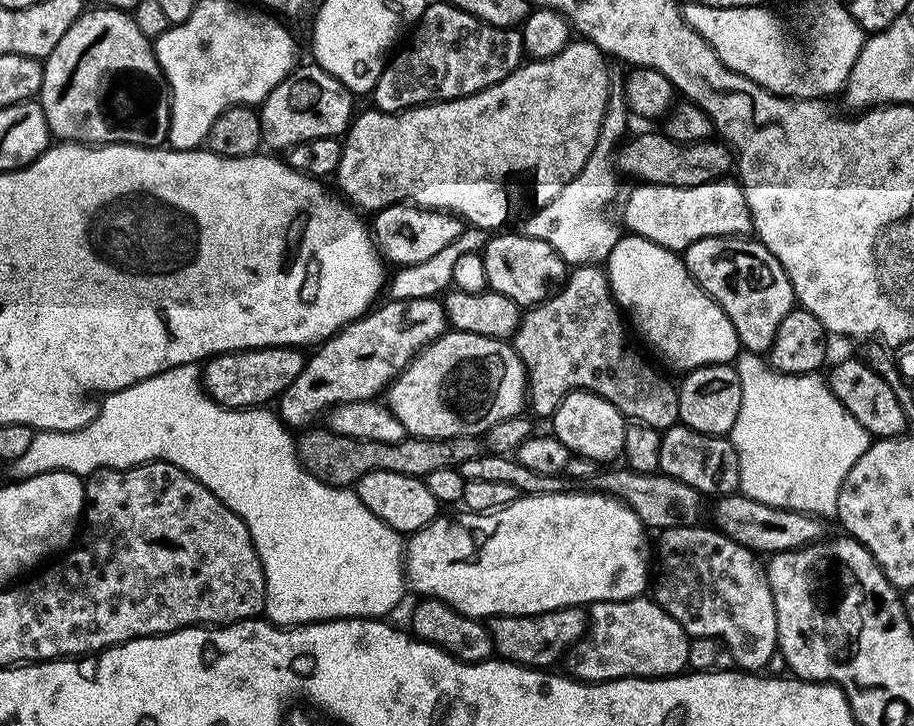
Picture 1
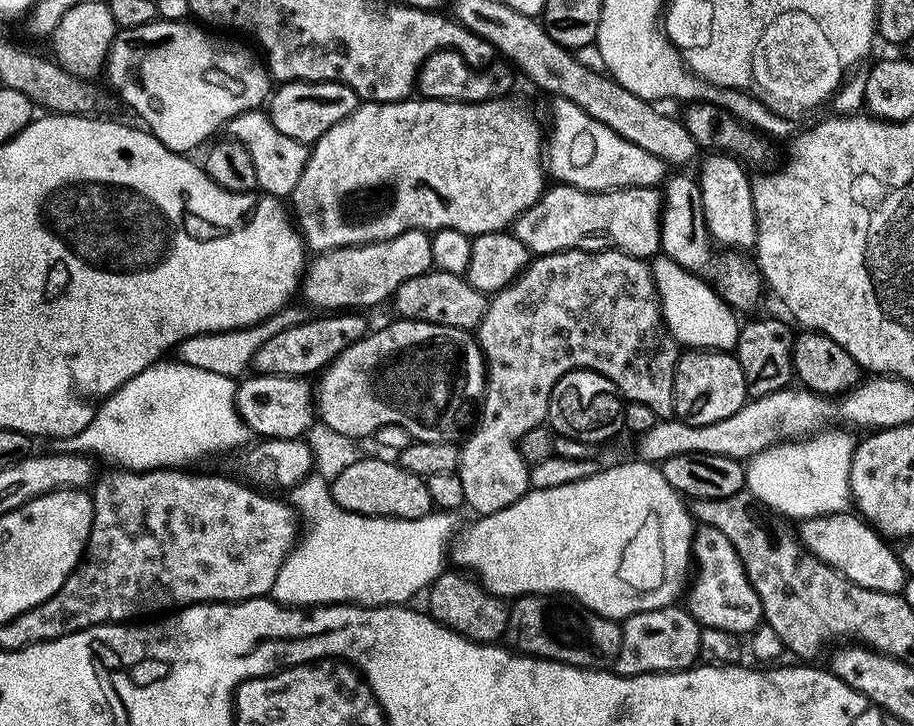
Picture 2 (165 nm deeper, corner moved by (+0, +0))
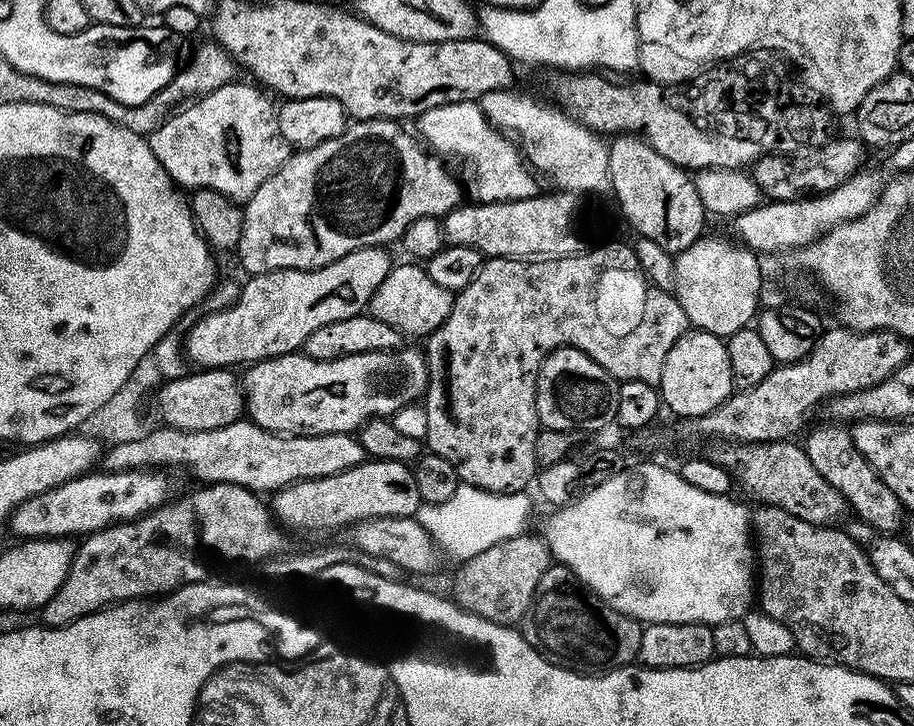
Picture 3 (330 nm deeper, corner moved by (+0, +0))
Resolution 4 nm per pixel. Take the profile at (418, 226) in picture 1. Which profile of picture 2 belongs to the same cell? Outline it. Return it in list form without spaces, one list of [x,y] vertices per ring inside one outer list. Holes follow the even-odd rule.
[[[425,229],[406,230],[389,240],[358,244],[354,248],[333,248],[309,263],[302,280],[302,296],[316,310],[365,310],[391,297],[410,278],[429,271],[432,263],[432,238]]]

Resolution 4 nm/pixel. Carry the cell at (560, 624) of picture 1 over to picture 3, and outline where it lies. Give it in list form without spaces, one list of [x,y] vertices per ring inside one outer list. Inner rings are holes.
[[[549,563],[546,574],[538,581],[538,590],[518,631],[542,658],[572,672],[599,674],[627,668],[640,655],[641,621],[611,608],[590,586],[586,586],[564,564]]]

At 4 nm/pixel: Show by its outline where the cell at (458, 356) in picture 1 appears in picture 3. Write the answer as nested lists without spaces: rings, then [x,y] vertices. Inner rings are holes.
[[[401,346],[390,350],[374,350],[366,354],[350,354],[333,360],[315,360],[301,354],[299,351],[288,352],[285,356],[271,356],[268,360],[257,360],[245,372],[248,373],[243,373],[242,387],[244,389],[247,419],[257,424],[259,428],[264,428],[268,432],[279,432],[282,436],[321,436],[322,434],[334,434],[335,432],[352,434],[368,420],[390,418],[400,408],[405,408],[408,404],[417,403],[428,390],[428,367],[424,361],[424,353],[419,347],[407,348],[407,346]]]

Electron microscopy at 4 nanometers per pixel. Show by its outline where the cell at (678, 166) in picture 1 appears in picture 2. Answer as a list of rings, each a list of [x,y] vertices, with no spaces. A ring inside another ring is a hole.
[[[559,98],[551,102],[548,112],[552,115],[552,125],[546,128],[546,172],[556,184],[568,184],[587,192],[612,192],[616,188],[656,188],[665,179],[666,165],[654,158],[654,154],[642,150],[642,146],[634,146],[634,142],[626,142],[622,134],[614,134],[610,126],[598,122],[598,118],[590,118],[574,102]]]

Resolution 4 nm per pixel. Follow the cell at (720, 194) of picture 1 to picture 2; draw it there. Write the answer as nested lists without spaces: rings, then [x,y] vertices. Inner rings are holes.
[[[568,184],[549,187],[525,212],[514,221],[510,231],[528,247],[529,253],[545,256],[555,252],[568,252],[577,248],[583,252],[615,250],[631,256],[652,258],[661,251],[660,214],[662,196],[656,188],[616,188],[612,192],[587,192],[581,188],[571,188]]]

